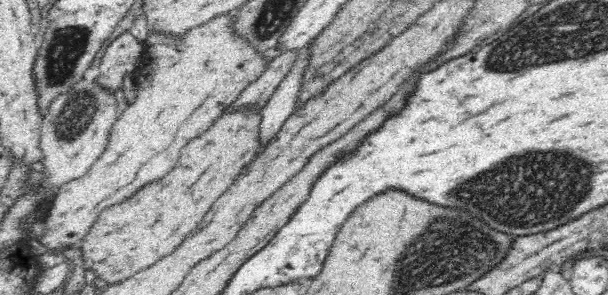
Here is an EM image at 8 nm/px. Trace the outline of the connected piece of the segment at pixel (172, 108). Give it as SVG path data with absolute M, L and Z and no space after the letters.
M223 16L223 18L215 18L203 26L197 26L197 28L191 28L187 34L183 34L183 38L171 38L166 36L166 34L149 34L148 40L143 44L144 50L142 58L140 60L140 66L137 67L134 74L134 82L136 86L136 96L132 103L129 103L128 106L123 110L123 112L118 115L117 120L114 122L111 127L110 133L108 134L107 146L106 149L99 155L99 158L91 165L91 168L83 175L81 178L76 178L75 180L69 181L68 183L63 184L61 188L53 195L51 201L44 208L45 214L42 218L43 222L43 232L41 235L33 237L36 239L39 244L43 244L45 248L49 248L52 251L55 249L65 249L69 246L75 246L79 240L85 238L85 234L92 230L92 226L97 222L99 215L109 208L109 206L115 206L121 202L125 202L127 198L131 198L135 192L139 192L143 186L151 184L151 182L158 181L160 178L163 178L172 168L175 168L175 165L178 164L178 160L181 154L182 148L191 142L195 137L198 137L200 134L203 134L212 124L215 119L218 119L224 112L224 108L229 106L230 102L233 102L239 96L239 92L243 92L243 88L247 86L250 82L253 82L263 69L265 68L263 59L261 59L261 52L255 52L250 44L245 42L239 42L231 36L229 32L229 20L231 16Z

